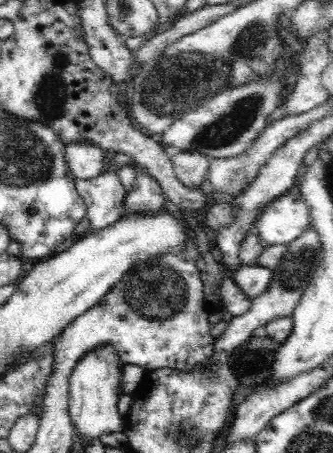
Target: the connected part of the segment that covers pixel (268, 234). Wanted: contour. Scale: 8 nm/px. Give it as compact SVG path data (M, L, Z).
M282 194L261 210L254 230L265 247L279 246L298 238L308 219L309 207L301 194Z

